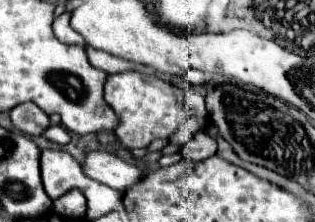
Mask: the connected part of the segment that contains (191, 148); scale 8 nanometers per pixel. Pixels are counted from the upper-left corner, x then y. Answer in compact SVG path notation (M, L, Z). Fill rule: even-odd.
M196 132L192 136L192 140L186 146L182 146L180 152L190 162L202 162L202 160L214 156L216 150L218 150L218 144L216 144L216 140L212 136L208 136L206 132Z

